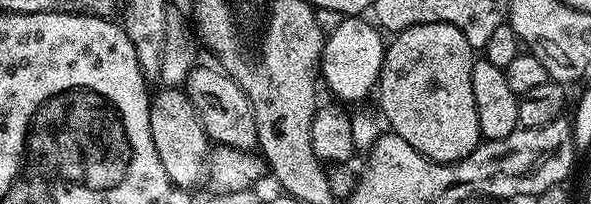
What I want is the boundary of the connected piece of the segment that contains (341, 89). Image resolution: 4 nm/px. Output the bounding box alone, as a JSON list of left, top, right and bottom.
[320,16,386,104]

